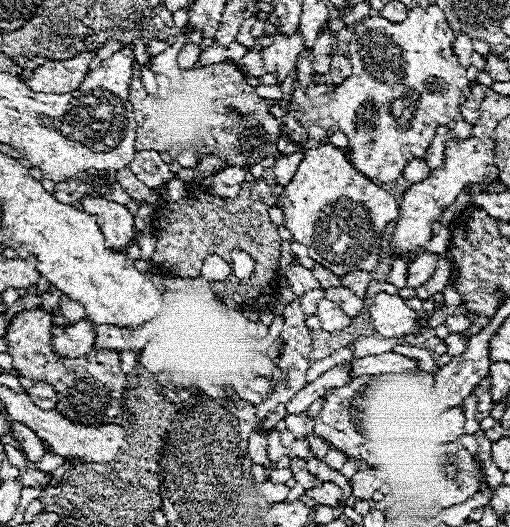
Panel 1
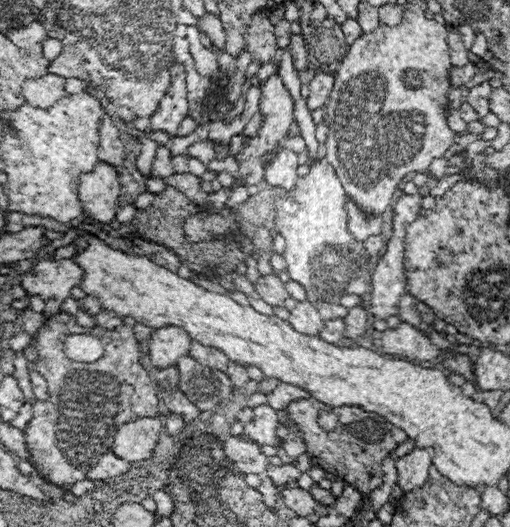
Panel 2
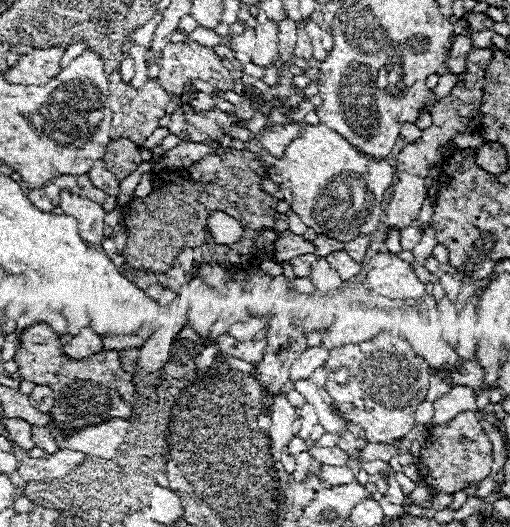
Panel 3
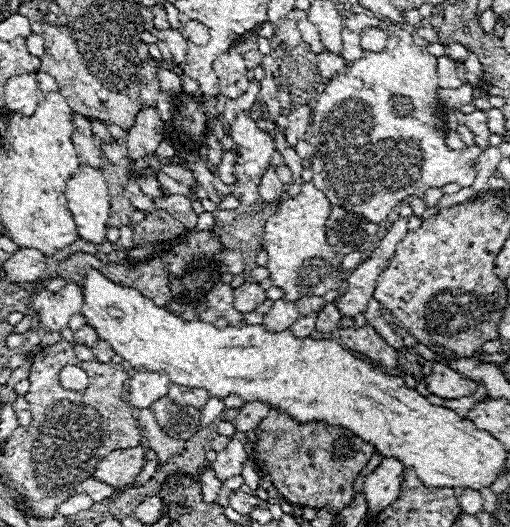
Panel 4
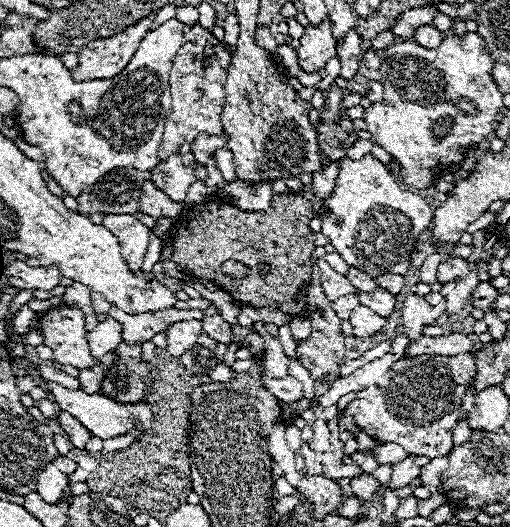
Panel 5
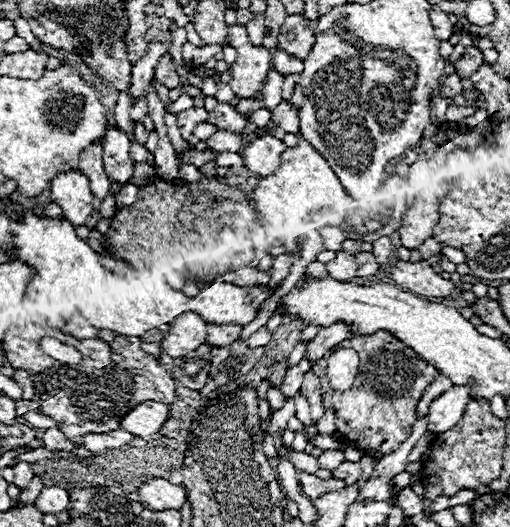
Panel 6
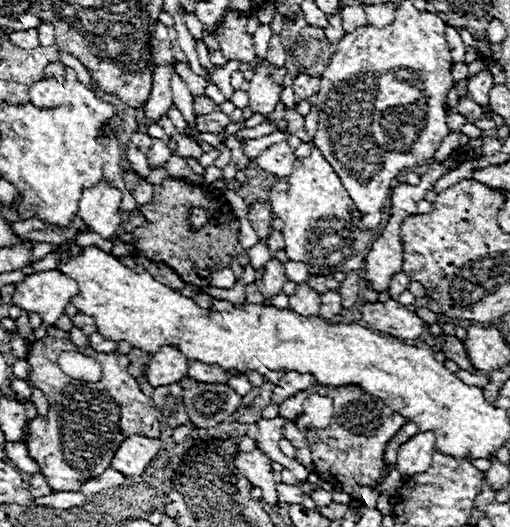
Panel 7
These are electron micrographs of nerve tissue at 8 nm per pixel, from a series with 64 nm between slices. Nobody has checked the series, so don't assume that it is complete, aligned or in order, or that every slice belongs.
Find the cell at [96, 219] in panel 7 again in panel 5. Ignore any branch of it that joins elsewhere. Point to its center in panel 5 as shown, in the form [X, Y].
[134, 237]

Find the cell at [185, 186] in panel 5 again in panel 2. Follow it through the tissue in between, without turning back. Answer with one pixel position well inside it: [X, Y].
[149, 151]

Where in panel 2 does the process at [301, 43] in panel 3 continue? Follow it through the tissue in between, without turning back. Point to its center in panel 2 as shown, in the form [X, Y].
[321, 87]

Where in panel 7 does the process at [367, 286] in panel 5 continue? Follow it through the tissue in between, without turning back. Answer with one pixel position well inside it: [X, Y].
[321, 284]

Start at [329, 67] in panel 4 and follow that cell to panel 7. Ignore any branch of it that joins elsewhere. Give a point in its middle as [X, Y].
[335, 32]

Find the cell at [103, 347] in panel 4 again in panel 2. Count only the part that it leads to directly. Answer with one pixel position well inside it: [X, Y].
[105, 319]

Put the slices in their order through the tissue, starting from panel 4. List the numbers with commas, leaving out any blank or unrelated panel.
4, 2, 7, 6, 3, 1, 5

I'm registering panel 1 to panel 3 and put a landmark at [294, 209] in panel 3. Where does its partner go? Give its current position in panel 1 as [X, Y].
[295, 241]

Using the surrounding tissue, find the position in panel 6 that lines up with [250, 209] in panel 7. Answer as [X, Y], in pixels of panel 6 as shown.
[230, 211]

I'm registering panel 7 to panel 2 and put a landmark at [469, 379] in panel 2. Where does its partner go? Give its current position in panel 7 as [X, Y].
[456, 359]

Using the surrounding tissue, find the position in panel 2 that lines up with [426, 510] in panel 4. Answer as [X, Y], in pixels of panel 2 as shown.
[448, 508]

